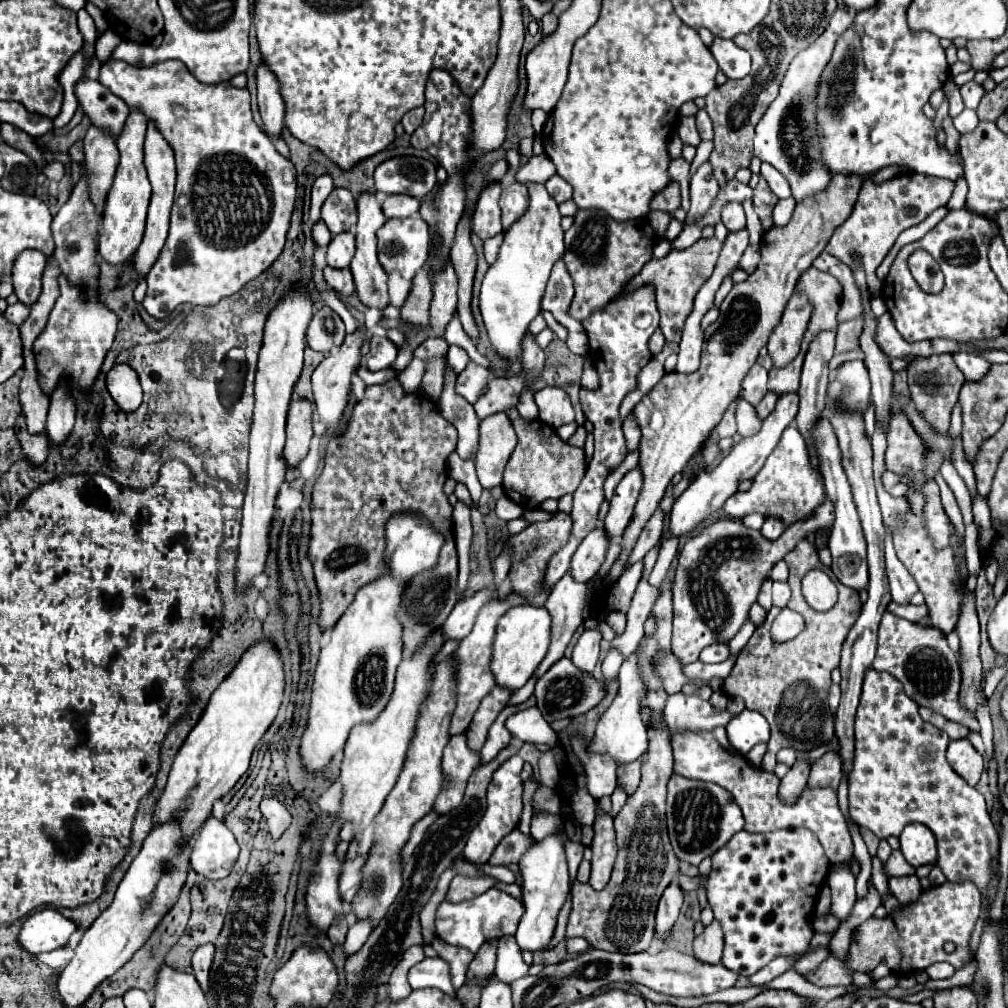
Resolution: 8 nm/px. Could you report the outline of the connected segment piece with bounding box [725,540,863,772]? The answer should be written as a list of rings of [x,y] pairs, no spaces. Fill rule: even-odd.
[[[799,542],[795,550],[791,550],[785,556],[785,562],[789,566],[789,586],[791,586],[791,600],[789,608],[795,612],[801,612],[805,618],[805,630],[787,642],[775,642],[771,640],[771,622],[779,614],[779,608],[769,610],[767,620],[763,626],[759,626],[753,634],[753,638],[747,642],[747,646],[739,652],[735,666],[731,674],[725,678],[725,692],[727,696],[735,698],[741,696],[745,700],[747,710],[755,710],[763,714],[771,726],[771,740],[767,742],[767,752],[763,756],[761,770],[771,772],[775,768],[775,754],[781,748],[793,748],[797,752],[813,750],[817,746],[831,748],[835,740],[835,714],[829,710],[829,688],[831,688],[831,670],[839,666],[841,648],[843,642],[859,618],[861,612],[861,600],[859,592],[837,582],[831,568],[823,566],[817,558],[817,548],[813,544]],[[819,568],[829,574],[829,578],[839,588],[839,600],[829,612],[817,612],[813,610],[803,594],[801,594],[801,580],[803,576]]]

